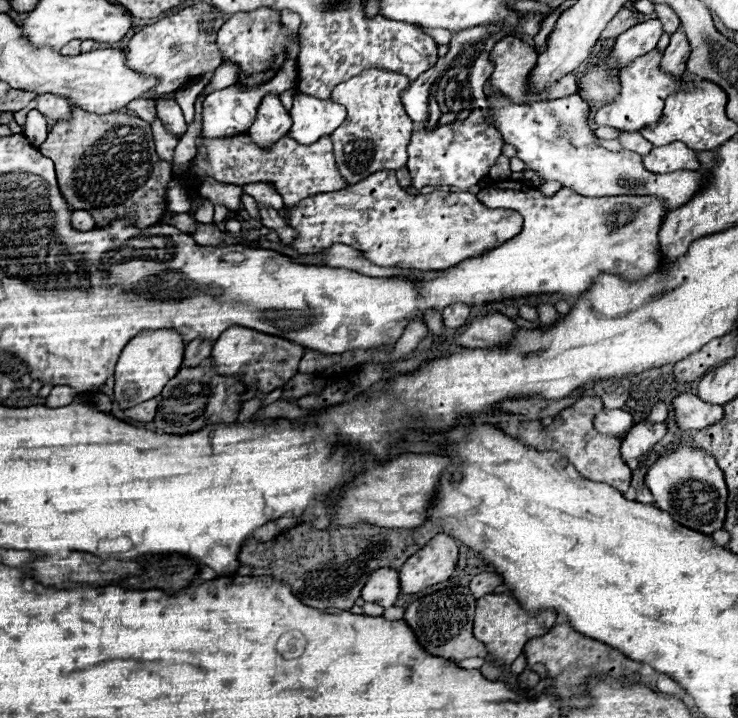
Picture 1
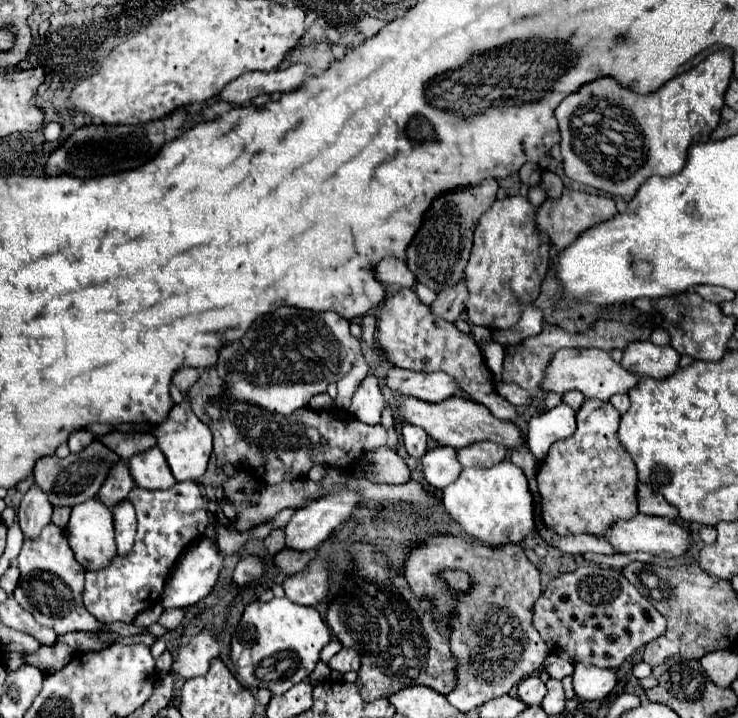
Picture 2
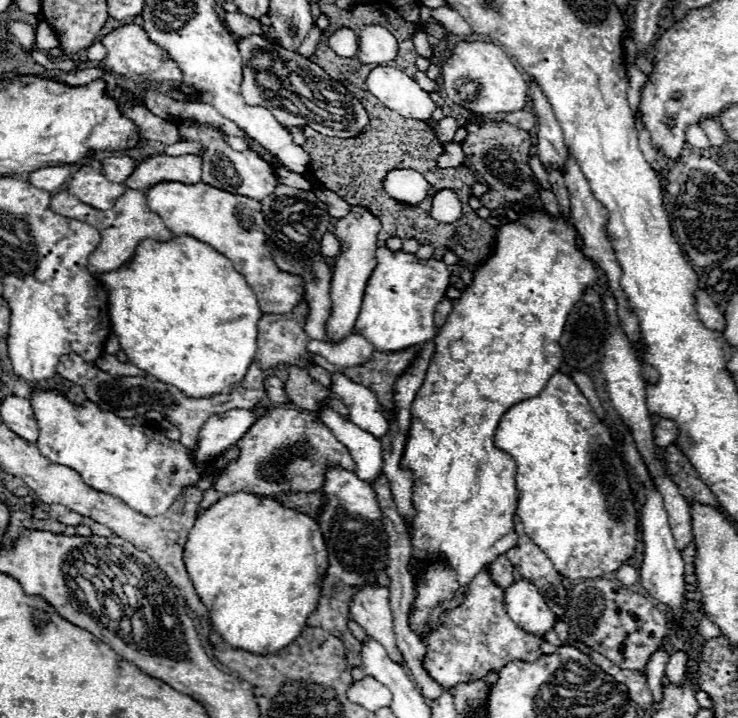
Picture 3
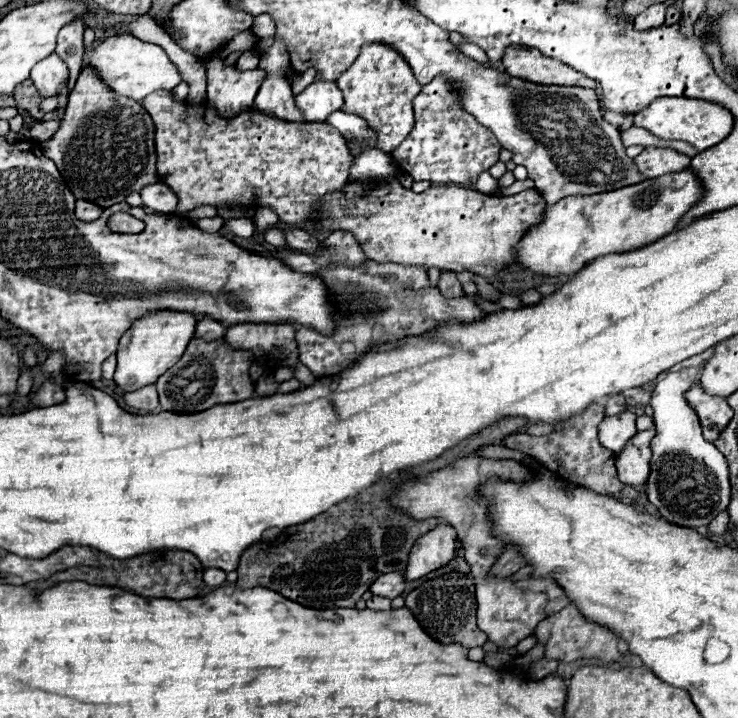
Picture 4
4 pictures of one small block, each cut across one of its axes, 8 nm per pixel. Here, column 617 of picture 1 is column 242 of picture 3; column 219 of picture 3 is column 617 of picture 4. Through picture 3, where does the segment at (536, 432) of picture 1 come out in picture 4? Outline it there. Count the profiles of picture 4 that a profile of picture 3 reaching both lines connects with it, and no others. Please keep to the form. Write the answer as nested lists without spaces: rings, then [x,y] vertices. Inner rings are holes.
[[[590,404],[582,414],[570,416],[566,420],[560,420],[554,424],[554,432],[548,436],[528,436],[528,434],[510,434],[506,438],[506,448],[520,450],[524,454],[530,454],[544,462],[550,470],[558,472],[568,482],[574,482],[578,486],[590,488],[598,494],[614,494],[624,488],[616,476],[614,466],[614,452],[606,450],[598,442],[598,424],[604,420],[604,406],[602,404]]]

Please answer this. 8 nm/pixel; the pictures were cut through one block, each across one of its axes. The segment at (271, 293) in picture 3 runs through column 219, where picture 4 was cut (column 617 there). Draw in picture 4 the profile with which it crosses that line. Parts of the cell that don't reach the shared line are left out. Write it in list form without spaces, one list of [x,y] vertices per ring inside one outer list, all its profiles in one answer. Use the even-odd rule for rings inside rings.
[[[688,168],[670,176],[648,178],[638,186],[626,186],[622,190],[562,198],[554,206],[548,206],[542,224],[530,228],[518,242],[516,262],[536,274],[570,276],[602,254],[636,250],[672,232],[686,210],[702,196],[704,188],[700,178]]]

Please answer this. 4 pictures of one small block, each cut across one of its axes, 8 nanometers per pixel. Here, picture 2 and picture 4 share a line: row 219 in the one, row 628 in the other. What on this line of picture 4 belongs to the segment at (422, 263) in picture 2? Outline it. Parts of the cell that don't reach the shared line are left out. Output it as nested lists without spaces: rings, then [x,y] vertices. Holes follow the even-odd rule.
[[[448,572],[444,576],[426,580],[406,596],[406,608],[410,608],[422,628],[442,644],[450,644],[450,636],[452,642],[464,644],[468,648],[484,646],[488,642],[488,636],[478,628],[476,622],[477,603],[472,576],[462,572]]]

